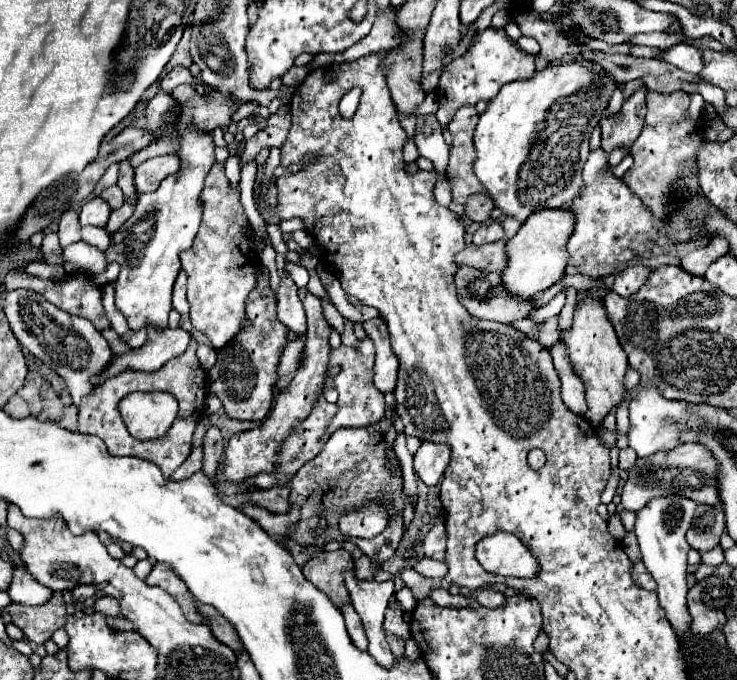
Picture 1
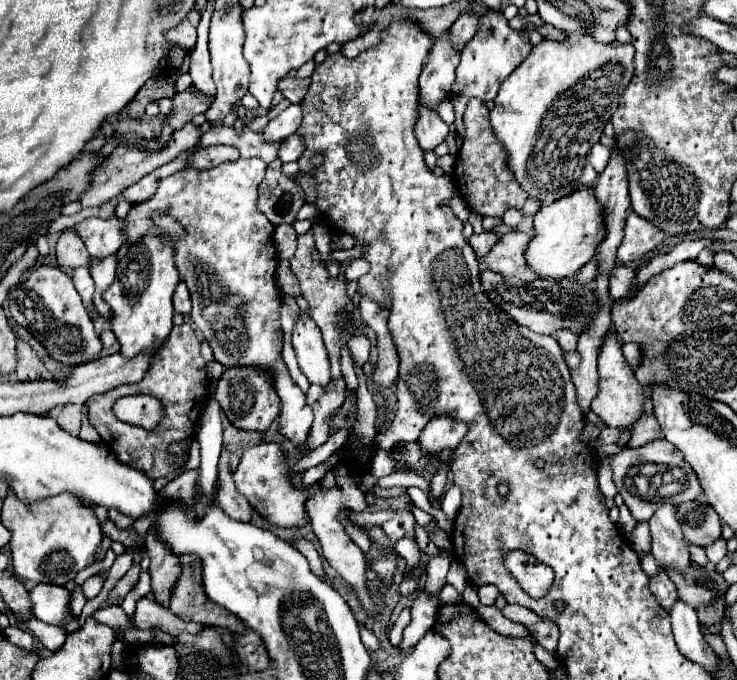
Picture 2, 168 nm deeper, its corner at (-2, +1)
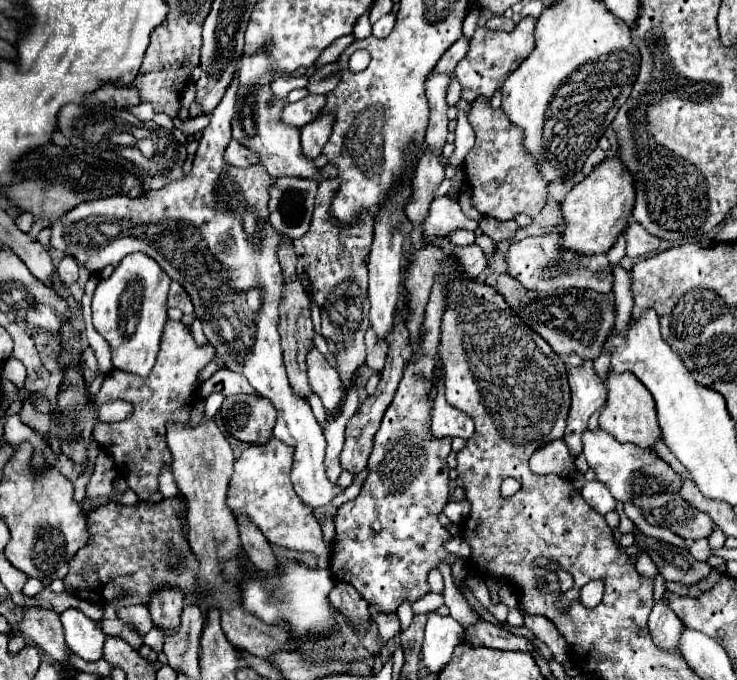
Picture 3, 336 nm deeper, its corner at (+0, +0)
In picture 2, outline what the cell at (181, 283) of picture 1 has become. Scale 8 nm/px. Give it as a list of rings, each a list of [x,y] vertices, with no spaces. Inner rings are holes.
[[[180,282],[176,292],[174,292],[174,310],[184,314],[184,316],[190,314],[190,292],[188,292],[184,282]]]

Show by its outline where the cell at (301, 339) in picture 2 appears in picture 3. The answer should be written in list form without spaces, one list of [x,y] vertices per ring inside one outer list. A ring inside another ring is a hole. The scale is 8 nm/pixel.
[[[312,349],[306,357],[308,363],[308,379],[312,385],[312,391],[322,399],[322,405],[326,411],[338,411],[340,405],[346,399],[346,387],[342,387],[342,381],[338,379],[338,373],[334,367],[328,365],[326,357],[318,353],[318,349]]]

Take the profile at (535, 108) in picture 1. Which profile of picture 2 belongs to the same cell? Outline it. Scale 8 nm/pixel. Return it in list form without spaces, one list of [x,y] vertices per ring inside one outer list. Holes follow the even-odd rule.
[[[568,34],[566,42],[548,42],[532,48],[530,56],[502,82],[494,108],[490,110],[490,126],[496,140],[506,150],[506,164],[512,170],[520,188],[528,198],[536,198],[542,204],[554,202],[572,194],[580,186],[592,188],[596,184],[596,170],[588,162],[590,148],[600,140],[606,122],[618,108],[620,96],[630,84],[634,72],[634,46],[632,44],[598,44],[588,34]]]

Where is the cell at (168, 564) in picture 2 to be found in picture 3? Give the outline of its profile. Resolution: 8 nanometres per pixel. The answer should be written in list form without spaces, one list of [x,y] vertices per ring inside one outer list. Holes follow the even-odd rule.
[[[162,589],[162,591],[156,591],[150,599],[150,615],[152,615],[152,621],[158,629],[166,631],[168,635],[176,633],[178,627],[180,627],[180,615],[182,615],[182,609],[184,609],[184,593],[178,591],[178,589]]]

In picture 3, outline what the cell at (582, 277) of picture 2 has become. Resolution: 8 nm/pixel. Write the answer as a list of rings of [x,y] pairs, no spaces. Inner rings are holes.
[[[624,233],[618,237],[618,241],[616,241],[614,247],[606,253],[606,257],[608,257],[608,261],[610,261],[612,265],[620,263],[620,259],[626,257],[626,235],[624,235]]]

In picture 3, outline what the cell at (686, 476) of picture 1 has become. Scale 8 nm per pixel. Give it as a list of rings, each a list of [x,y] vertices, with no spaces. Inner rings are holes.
[[[588,427],[582,435],[582,443],[584,443],[584,457],[590,469],[594,471],[596,481],[604,483],[610,489],[612,497],[620,503],[630,501],[650,515],[652,509],[664,507],[670,501],[670,497],[674,497],[676,491],[680,489],[682,475],[672,471],[668,463],[664,463],[658,455],[650,451],[644,451],[632,443],[618,443],[610,433],[590,431]]]

